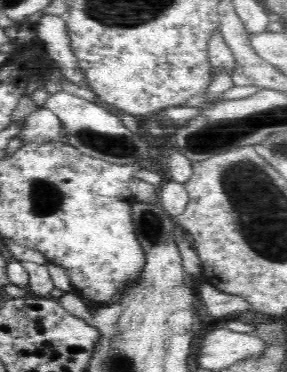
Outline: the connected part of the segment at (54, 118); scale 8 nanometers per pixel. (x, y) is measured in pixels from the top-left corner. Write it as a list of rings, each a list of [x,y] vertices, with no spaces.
[[[39,107],[24,120],[24,127],[19,135],[22,142],[37,144],[55,141],[65,143],[68,132],[62,126],[60,118],[45,107]]]

